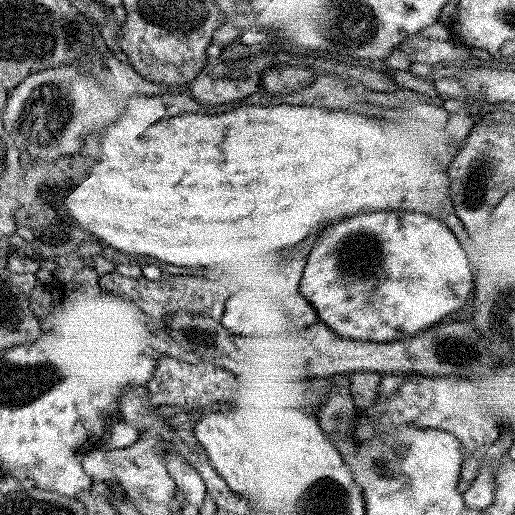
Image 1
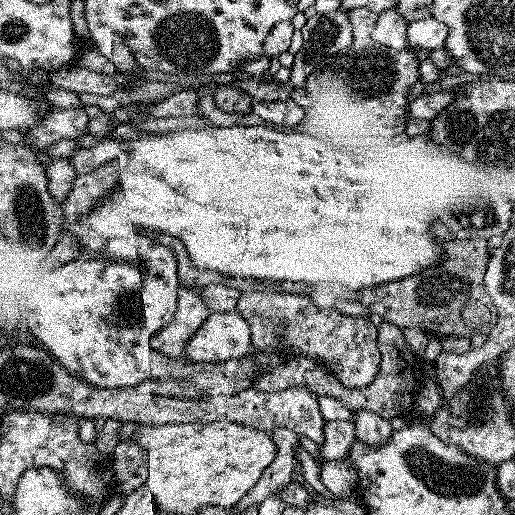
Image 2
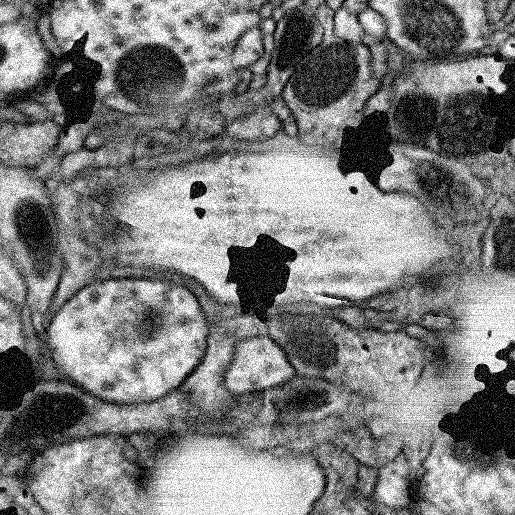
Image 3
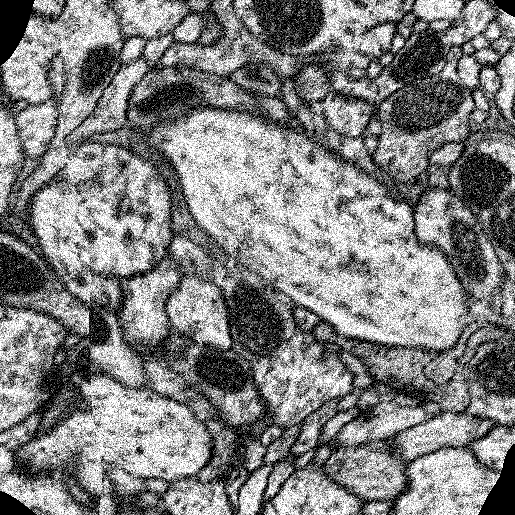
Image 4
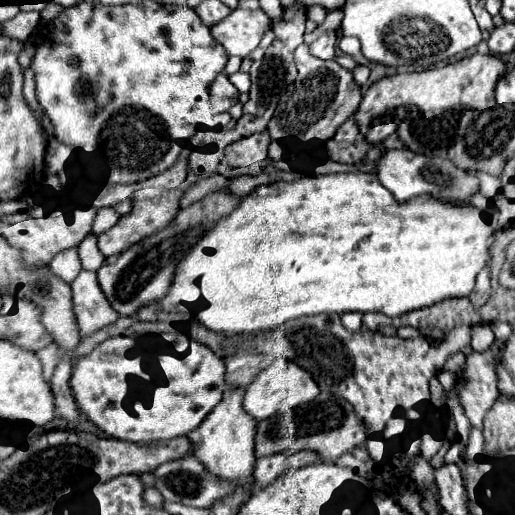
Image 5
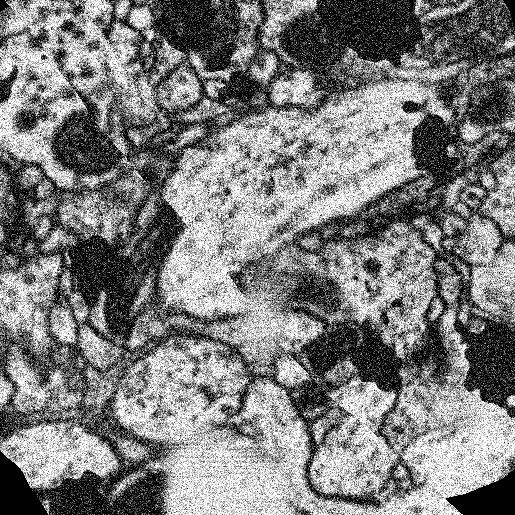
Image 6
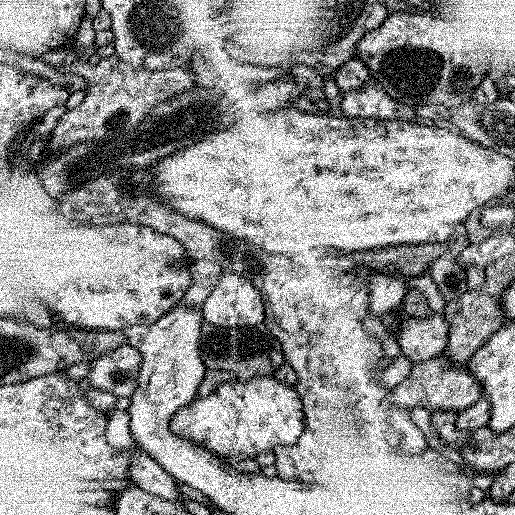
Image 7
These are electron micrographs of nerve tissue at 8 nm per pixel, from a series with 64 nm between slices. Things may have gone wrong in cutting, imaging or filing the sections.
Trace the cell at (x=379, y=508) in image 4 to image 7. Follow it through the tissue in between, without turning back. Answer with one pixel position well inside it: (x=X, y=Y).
(x=475, y=418)

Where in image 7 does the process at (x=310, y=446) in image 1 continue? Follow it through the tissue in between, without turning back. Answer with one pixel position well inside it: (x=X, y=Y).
(x=244, y=418)

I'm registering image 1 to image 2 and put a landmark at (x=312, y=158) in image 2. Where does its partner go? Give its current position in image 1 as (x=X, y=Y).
(x=184, y=140)

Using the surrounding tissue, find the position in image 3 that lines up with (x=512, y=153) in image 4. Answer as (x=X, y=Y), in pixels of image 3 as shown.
(x=428, y=76)

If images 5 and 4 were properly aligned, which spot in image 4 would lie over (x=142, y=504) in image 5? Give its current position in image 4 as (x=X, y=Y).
(x=46, y=347)

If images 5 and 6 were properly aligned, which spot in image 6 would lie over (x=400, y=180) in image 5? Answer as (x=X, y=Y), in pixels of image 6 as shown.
(x=308, y=96)

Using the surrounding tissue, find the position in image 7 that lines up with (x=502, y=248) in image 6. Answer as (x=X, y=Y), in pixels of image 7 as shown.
(x=443, y=354)

